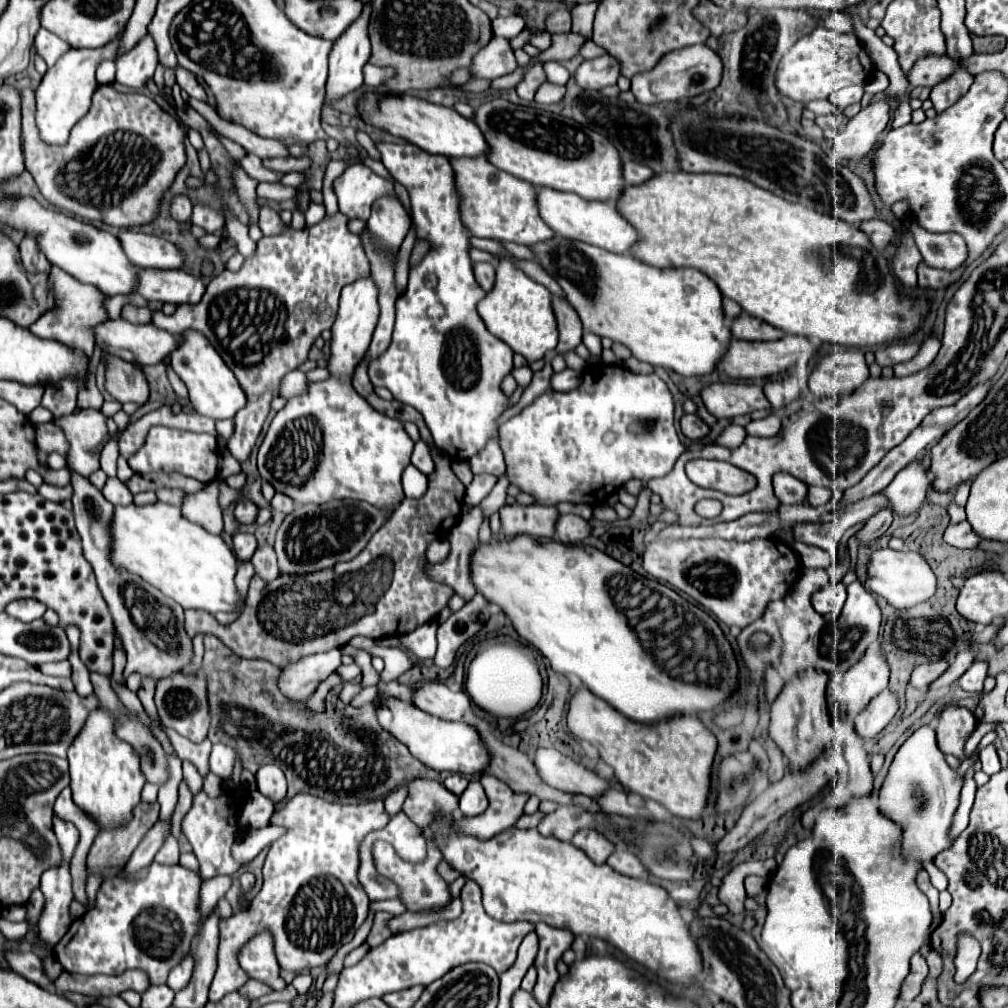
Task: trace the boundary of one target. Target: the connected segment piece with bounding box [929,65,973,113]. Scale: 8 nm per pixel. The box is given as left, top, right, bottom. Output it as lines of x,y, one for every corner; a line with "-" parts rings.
957,67
957,71
947,77
945,81
937,83
933,89
931,89
931,101
933,101
933,107
937,113
943,113
945,109
949,109
953,103
957,103
971,87
973,83
973,75
969,71
965,71
965,67

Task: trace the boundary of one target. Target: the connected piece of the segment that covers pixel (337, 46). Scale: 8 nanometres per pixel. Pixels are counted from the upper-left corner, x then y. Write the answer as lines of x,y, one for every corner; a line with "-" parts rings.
369,3
359,17
359,23
353,23
343,37
333,43
329,55
329,79
325,103
337,103
347,93
353,93
363,85
363,65
371,55
371,45
367,37
369,23

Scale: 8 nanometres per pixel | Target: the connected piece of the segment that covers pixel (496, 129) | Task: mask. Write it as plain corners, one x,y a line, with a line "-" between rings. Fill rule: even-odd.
493,99
477,107
475,123
481,127
491,147
487,159
513,177
537,187
571,191
583,199
595,201
617,201
625,189
623,161
617,147
607,137
581,127
581,123
573,119
547,113
537,107

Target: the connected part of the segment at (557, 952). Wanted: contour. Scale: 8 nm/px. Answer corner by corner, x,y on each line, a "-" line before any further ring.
541,921
535,923
535,931
539,935
539,953
535,957
537,983
533,989
533,997
539,1001
539,1005
545,1007
549,1003
555,983
559,981
557,963
563,957
563,953
571,947
573,935
563,929
549,927

